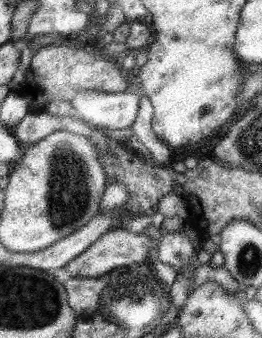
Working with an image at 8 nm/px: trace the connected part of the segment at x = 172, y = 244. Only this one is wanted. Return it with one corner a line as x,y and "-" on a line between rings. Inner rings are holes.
159,230
159,233
161,237
157,239
157,260
171,266
176,272
183,270
196,254
193,244
181,230
173,233

